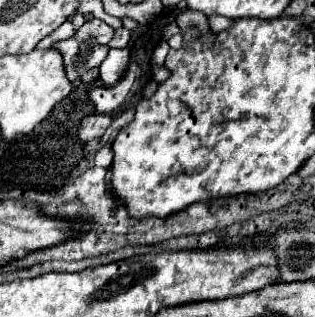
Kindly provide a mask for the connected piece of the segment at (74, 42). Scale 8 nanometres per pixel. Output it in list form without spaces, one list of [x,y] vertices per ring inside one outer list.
[[[91,18],[81,28],[77,28],[71,38],[53,44],[53,48],[63,56],[69,82],[79,80],[85,72],[105,60],[113,34],[115,30],[109,24],[99,18]]]

